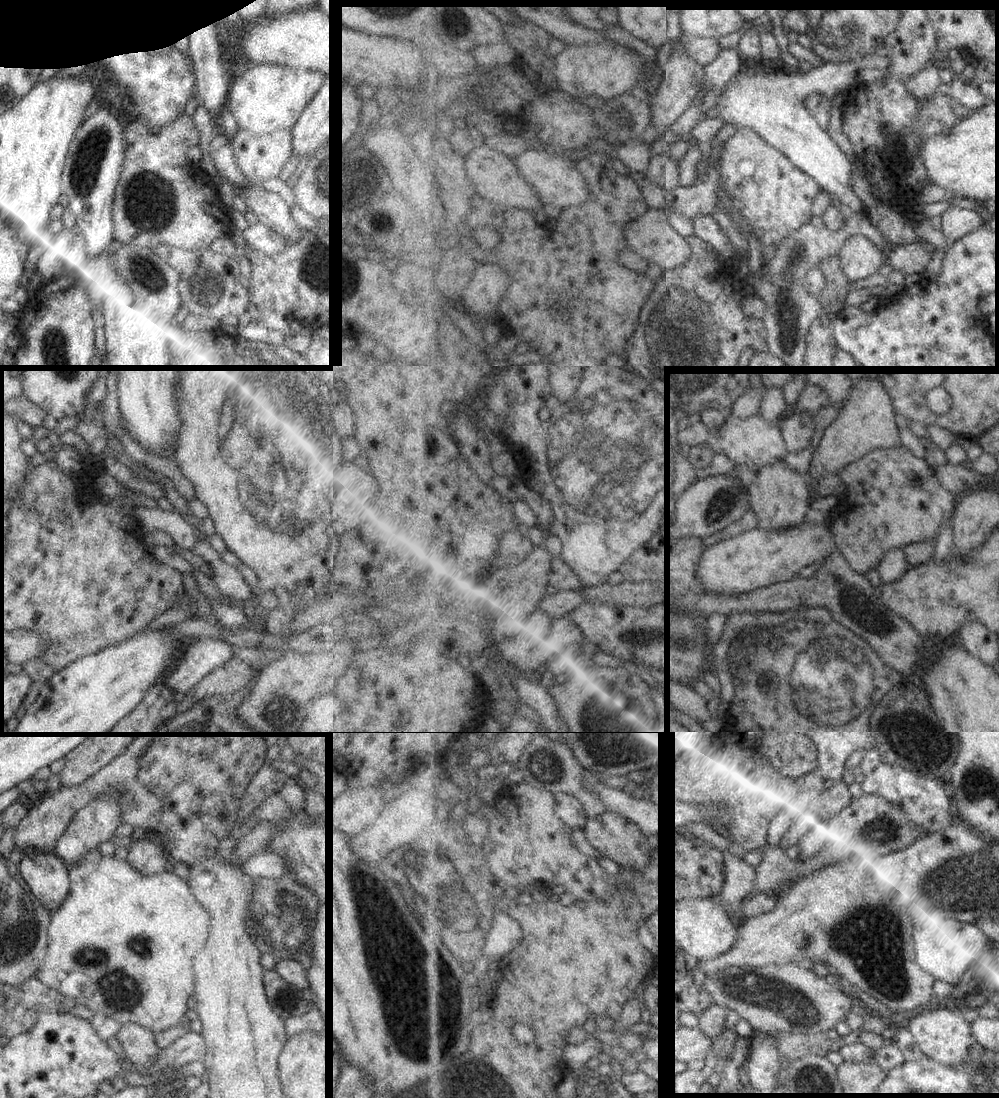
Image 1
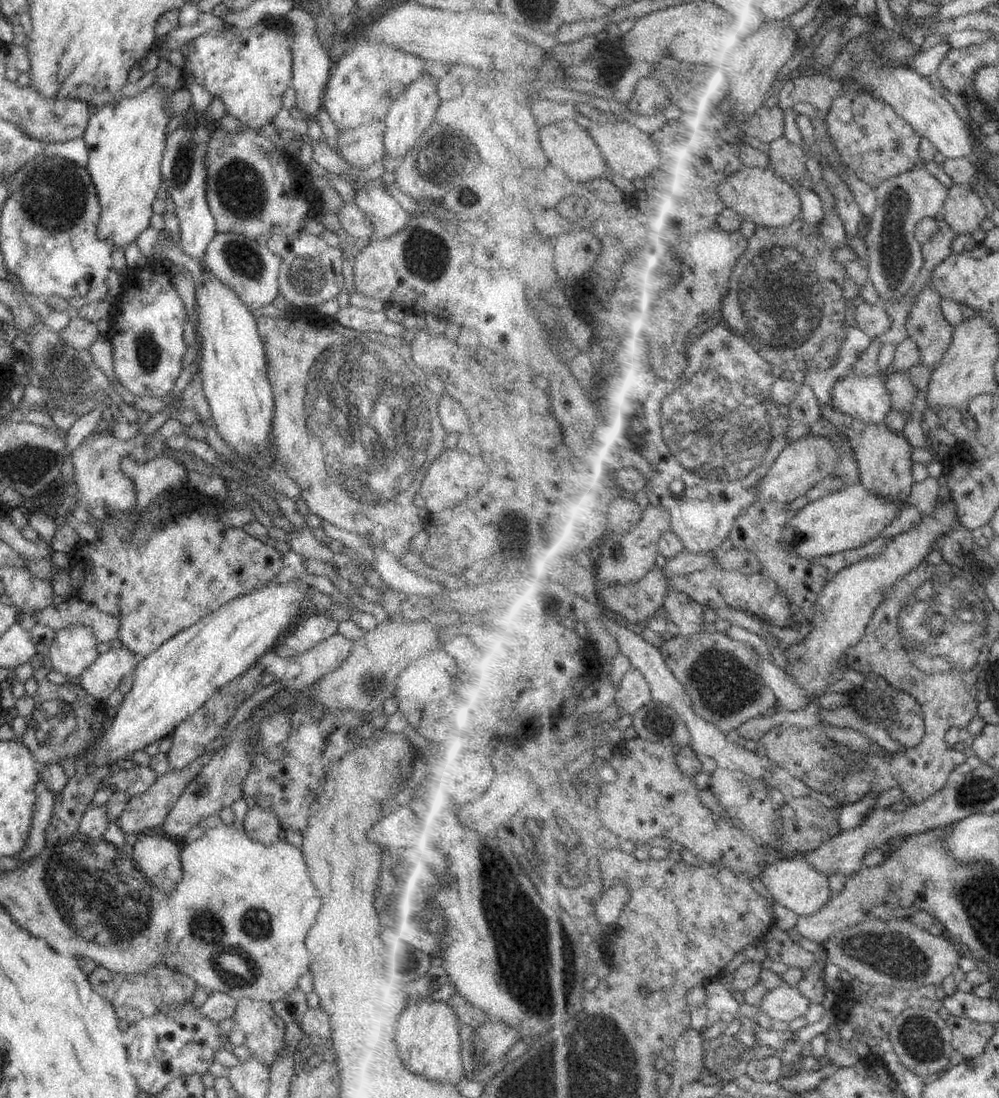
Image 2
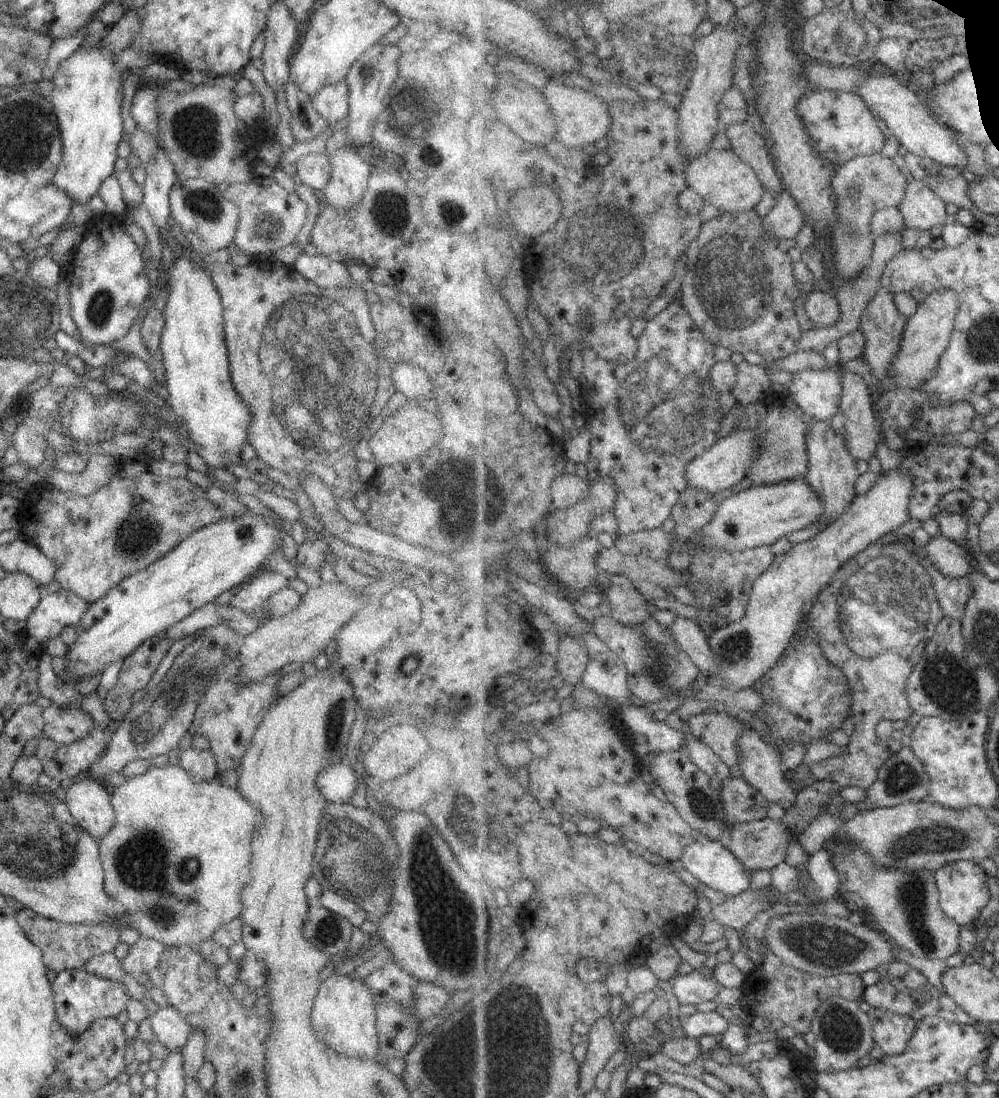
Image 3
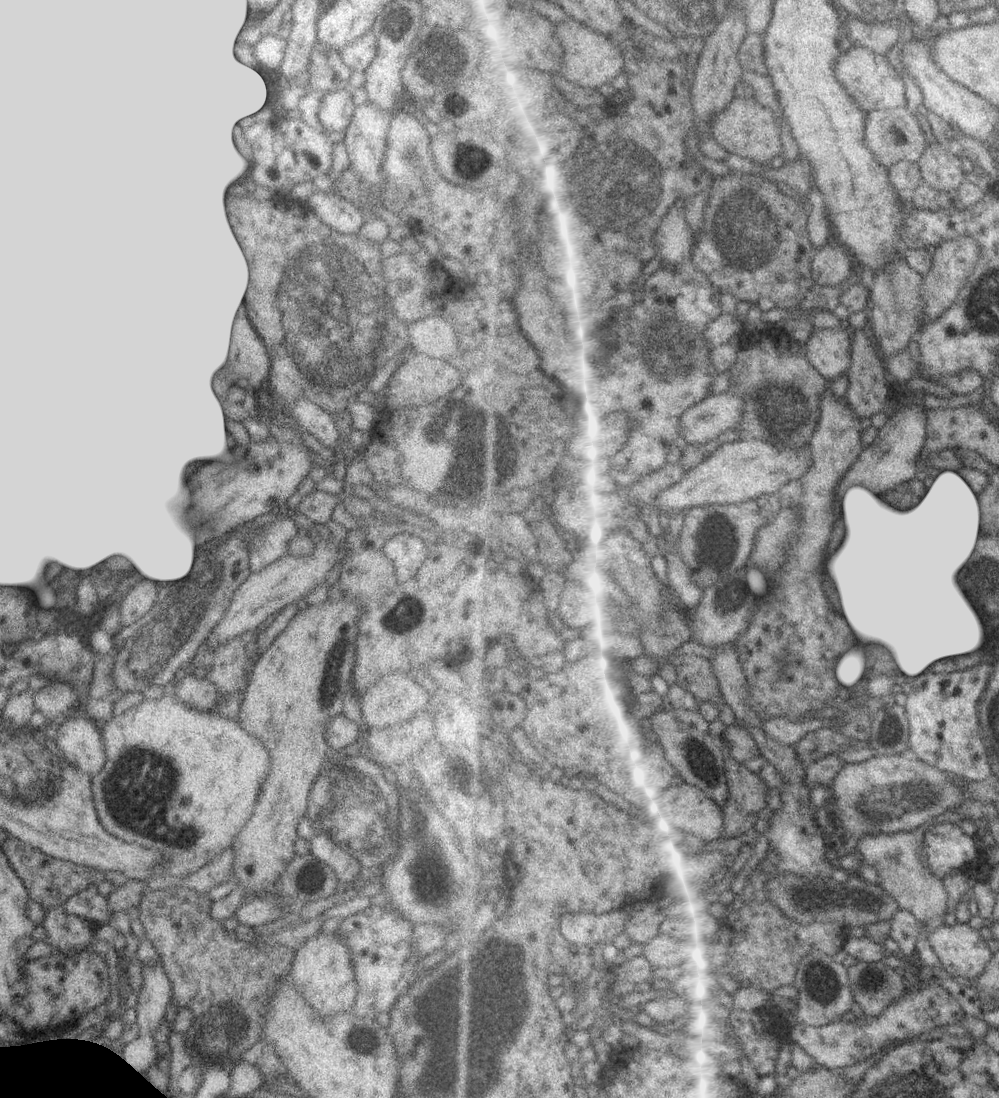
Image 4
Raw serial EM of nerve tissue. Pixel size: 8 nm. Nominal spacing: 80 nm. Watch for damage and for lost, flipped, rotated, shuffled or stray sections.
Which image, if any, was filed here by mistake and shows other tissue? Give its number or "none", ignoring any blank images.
none

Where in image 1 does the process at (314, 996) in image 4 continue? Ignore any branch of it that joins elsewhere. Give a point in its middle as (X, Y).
(309, 1068)

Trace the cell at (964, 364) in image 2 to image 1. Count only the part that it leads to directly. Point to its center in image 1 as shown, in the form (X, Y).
(868, 422)

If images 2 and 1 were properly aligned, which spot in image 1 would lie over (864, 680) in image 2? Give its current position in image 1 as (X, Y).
(751, 729)

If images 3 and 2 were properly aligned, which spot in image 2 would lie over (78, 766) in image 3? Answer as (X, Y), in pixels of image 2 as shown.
(142, 824)

